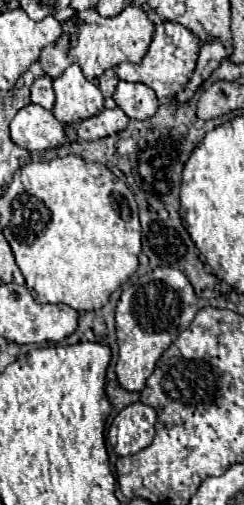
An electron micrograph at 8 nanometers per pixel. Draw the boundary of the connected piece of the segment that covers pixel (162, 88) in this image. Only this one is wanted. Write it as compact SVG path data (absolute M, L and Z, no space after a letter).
M165 20L165 22L155 26L153 40L151 40L151 46L149 46L145 58L139 64L131 64L131 62L119 64L117 66L117 76L119 76L119 80L125 80L125 82L147 84L149 88L155 90L159 102L165 104L171 98L175 98L175 94L179 90L183 90L185 84L189 82L189 78L191 78L191 74L195 70L199 48L201 48L199 38L189 28Z

